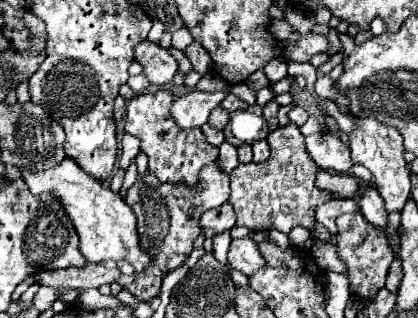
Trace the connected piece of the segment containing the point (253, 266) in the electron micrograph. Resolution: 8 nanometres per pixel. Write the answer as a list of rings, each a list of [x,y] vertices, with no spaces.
[[[249,237],[231,239],[227,259],[231,267],[239,269],[245,275],[251,275],[251,271],[257,271],[259,267],[263,267],[263,257],[259,255],[259,247]]]

